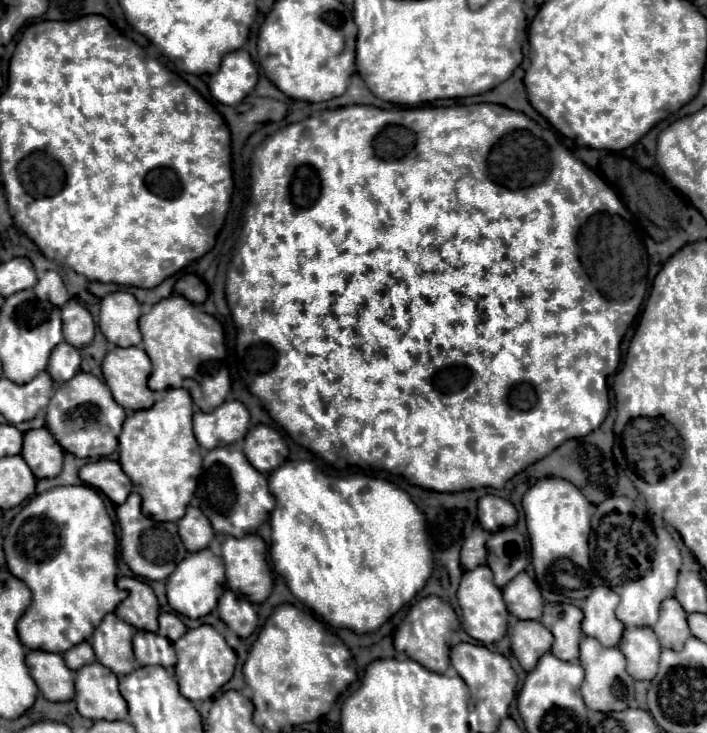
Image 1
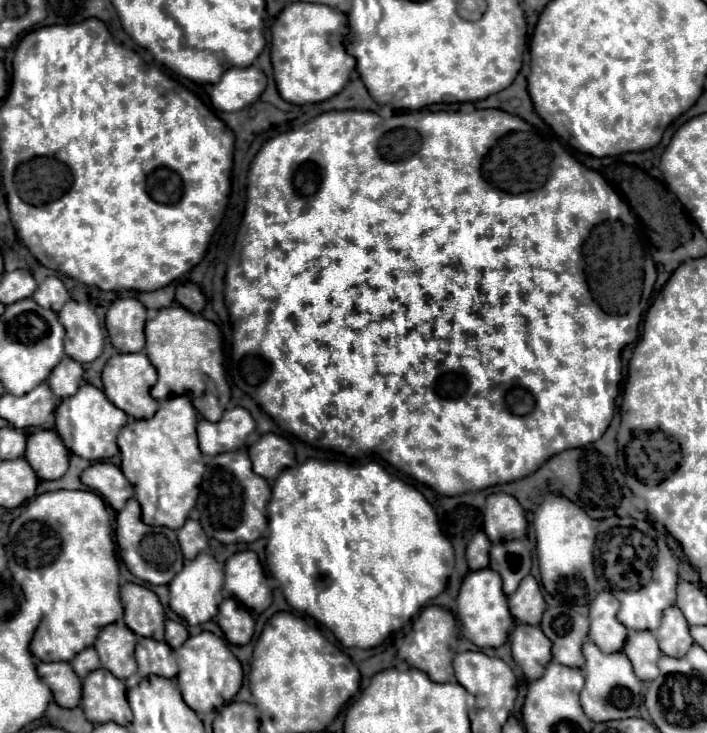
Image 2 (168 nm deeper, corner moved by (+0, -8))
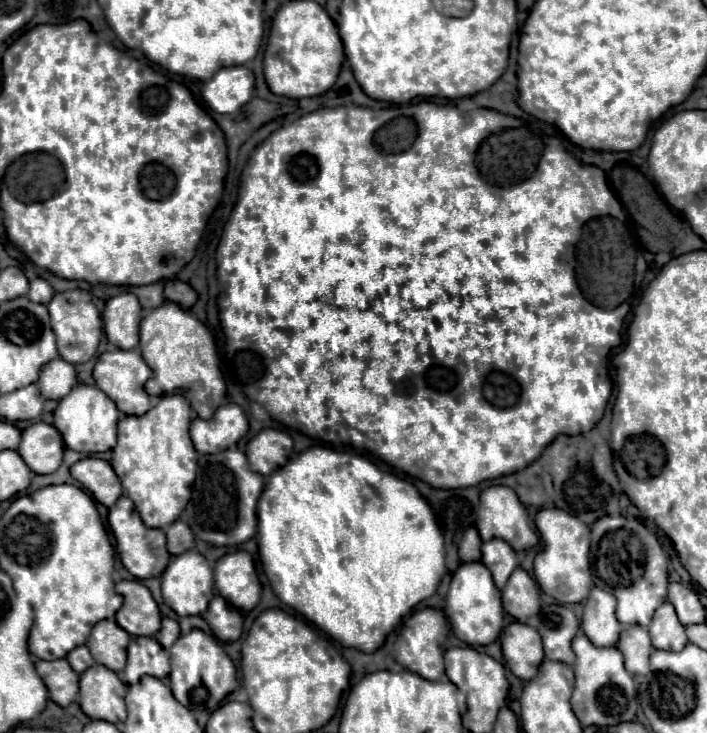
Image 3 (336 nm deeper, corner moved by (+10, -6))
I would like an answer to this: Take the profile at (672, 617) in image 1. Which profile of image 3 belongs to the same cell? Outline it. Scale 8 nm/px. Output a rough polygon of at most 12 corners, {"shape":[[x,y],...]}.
{"shape":[[664,602],[652,618],[652,646],[680,652],[688,638]]}

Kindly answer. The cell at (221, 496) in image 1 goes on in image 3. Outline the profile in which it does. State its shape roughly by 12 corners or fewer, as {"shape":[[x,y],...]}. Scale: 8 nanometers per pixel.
{"shape":[[244,452],[202,456],[182,512],[212,546],[258,524],[264,478]]}

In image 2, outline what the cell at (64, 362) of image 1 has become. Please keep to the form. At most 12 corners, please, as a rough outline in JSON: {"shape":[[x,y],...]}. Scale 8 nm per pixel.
{"shape":[[64,356],[48,386],[60,398],[82,384],[82,364]]}

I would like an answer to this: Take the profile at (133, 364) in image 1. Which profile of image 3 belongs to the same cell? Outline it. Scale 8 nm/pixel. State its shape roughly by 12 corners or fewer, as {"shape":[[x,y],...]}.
{"shape":[[134,350],[104,352],[96,386],[118,410],[150,410],[144,390],[152,370]]}

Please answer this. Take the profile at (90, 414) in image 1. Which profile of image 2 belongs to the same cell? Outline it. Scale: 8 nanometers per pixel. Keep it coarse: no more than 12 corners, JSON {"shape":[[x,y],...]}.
{"shape":[[82,384],[56,408],[56,432],[84,460],[118,454],[128,416]]}

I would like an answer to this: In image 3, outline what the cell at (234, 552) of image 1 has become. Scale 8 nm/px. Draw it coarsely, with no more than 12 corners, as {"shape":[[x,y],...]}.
{"shape":[[246,550],[226,554],[214,568],[222,598],[250,612],[261,597]]}

